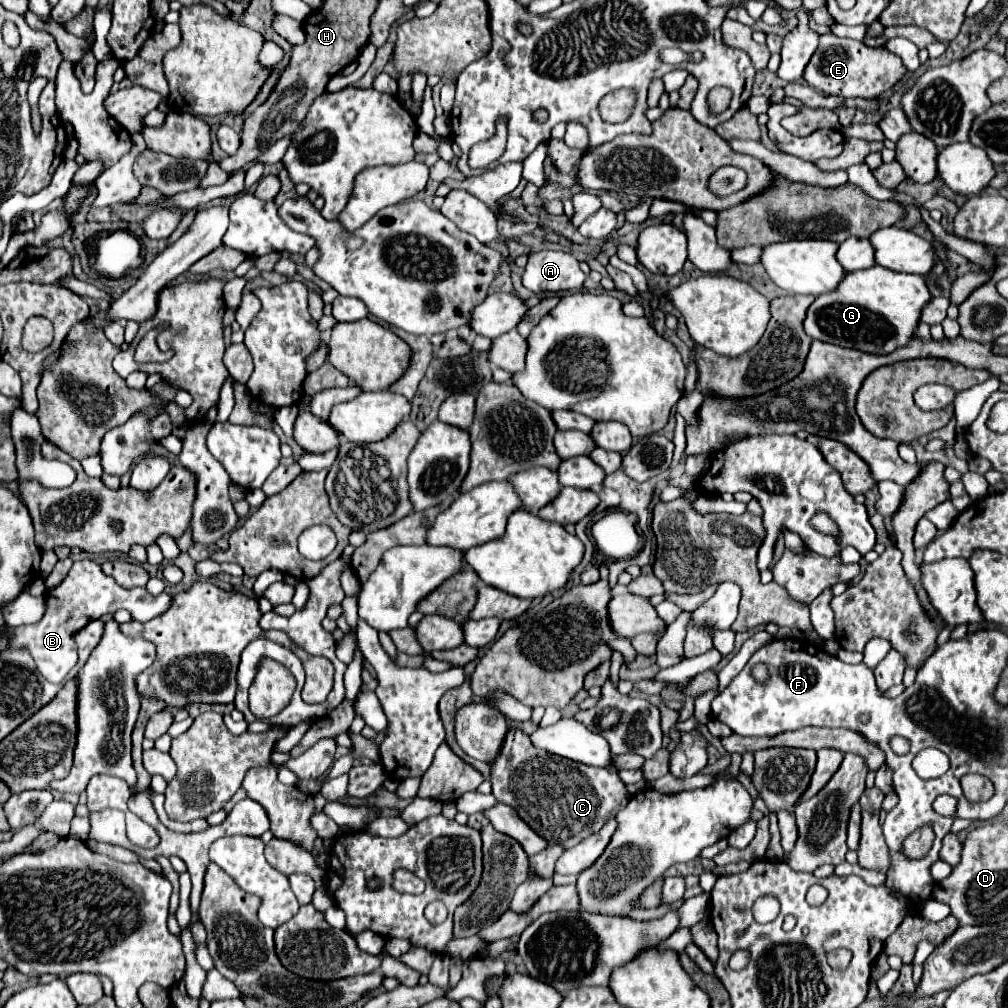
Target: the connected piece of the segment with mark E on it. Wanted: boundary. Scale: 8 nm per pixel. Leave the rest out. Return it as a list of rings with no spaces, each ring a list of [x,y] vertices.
[[[828,32],[820,36],[820,48],[814,52],[808,68],[804,70],[804,80],[824,94],[836,94],[844,98],[878,98],[898,80],[902,80],[906,72],[908,70],[902,58],[888,52],[886,48],[870,48],[864,42],[852,38],[838,38]]]

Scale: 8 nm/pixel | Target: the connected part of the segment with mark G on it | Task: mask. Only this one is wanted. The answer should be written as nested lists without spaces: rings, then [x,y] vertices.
[[[882,266],[856,270],[844,276],[840,290],[818,296],[812,302],[804,320],[804,330],[810,338],[836,346],[868,354],[892,354],[910,342],[918,328],[922,308],[930,302],[930,298],[932,294],[928,284],[920,274],[900,274]]]

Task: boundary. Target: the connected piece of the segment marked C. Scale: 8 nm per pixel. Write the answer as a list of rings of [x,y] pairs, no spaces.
[[[516,726],[508,728],[498,756],[490,760],[490,780],[498,802],[512,806],[548,844],[564,844],[566,848],[598,832],[630,800],[630,792],[616,770],[588,768],[586,764],[544,752]]]

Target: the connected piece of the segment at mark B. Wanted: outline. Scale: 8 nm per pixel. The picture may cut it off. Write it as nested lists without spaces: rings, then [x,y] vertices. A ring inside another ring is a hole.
[[[94,560],[74,562],[64,582],[46,592],[44,596],[46,596],[46,612],[40,618],[40,622],[16,628],[4,624],[2,638],[8,640],[8,648],[26,648],[32,654],[40,674],[54,684],[62,684],[66,674],[76,666],[74,634],[84,630],[92,620],[98,620],[104,614],[114,614],[118,610],[128,610],[134,620],[148,622],[160,612],[164,612],[164,608],[168,608],[172,600],[166,592],[162,592],[160,596],[152,596],[146,588],[126,590],[118,586],[116,580],[112,576],[106,576],[100,564],[96,564]]]

